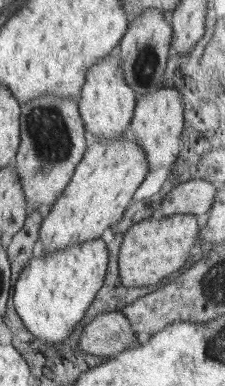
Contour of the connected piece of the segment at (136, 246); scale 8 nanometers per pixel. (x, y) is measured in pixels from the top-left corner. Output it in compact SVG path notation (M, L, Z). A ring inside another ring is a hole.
M194 214L148 217L125 233L119 253L119 274L125 288L151 286L181 270L191 256L191 247L199 240L203 218Z

